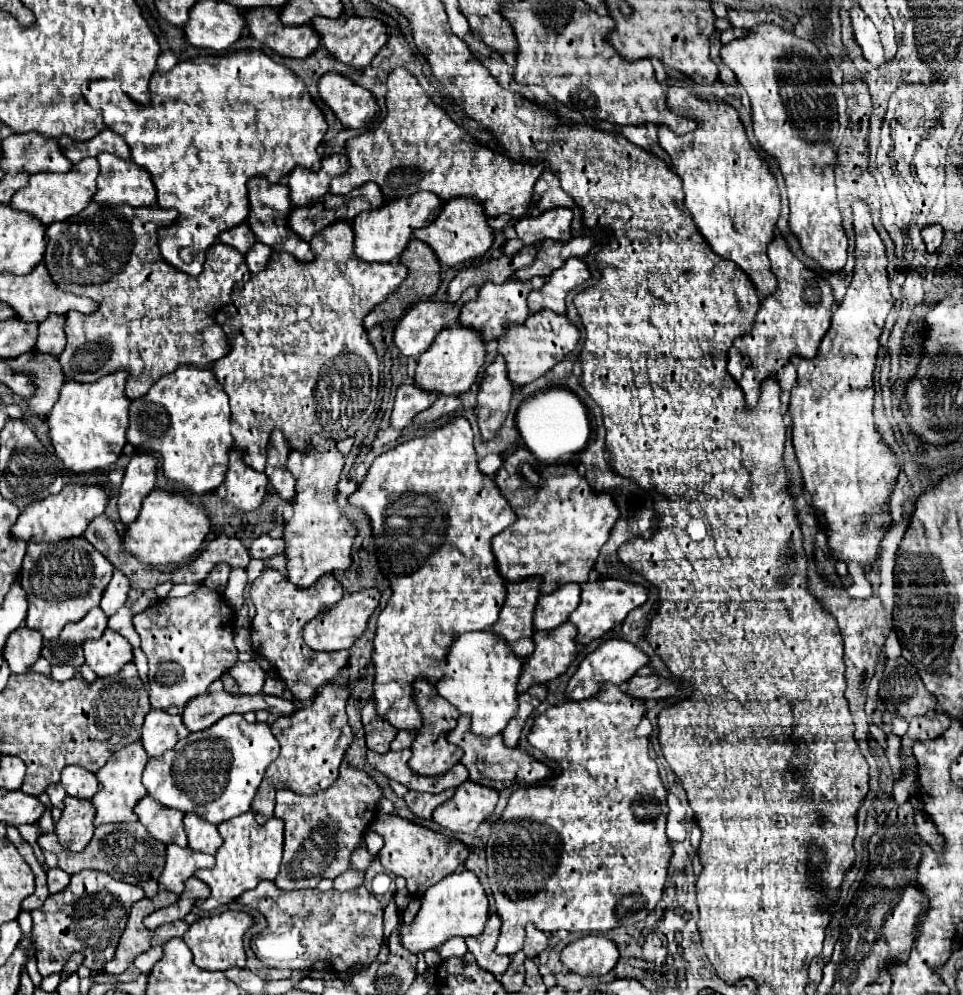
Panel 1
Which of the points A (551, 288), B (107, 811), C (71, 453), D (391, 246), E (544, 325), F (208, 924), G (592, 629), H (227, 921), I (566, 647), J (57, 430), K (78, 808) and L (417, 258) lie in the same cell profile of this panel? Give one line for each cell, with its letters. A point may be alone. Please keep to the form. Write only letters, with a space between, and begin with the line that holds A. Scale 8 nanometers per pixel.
A
B
C J
D
E
F H
G
I
K
L

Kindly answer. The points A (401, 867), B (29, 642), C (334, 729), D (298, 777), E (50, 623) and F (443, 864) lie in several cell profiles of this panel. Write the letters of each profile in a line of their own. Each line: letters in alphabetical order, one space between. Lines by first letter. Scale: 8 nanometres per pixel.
A F
B
C D
E

